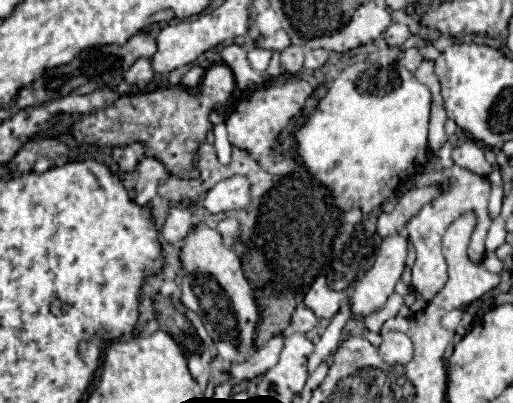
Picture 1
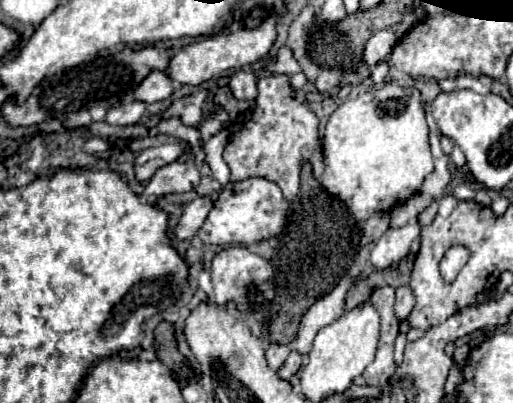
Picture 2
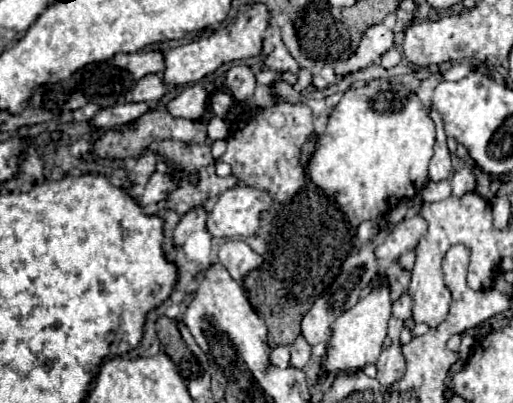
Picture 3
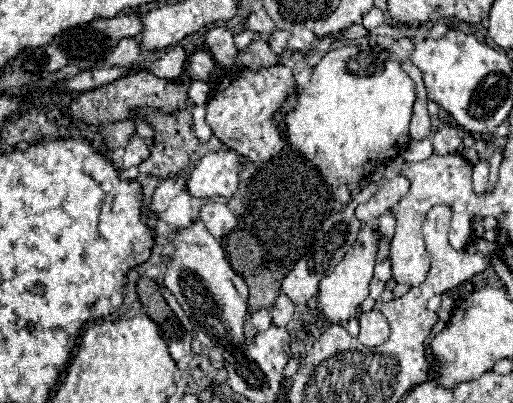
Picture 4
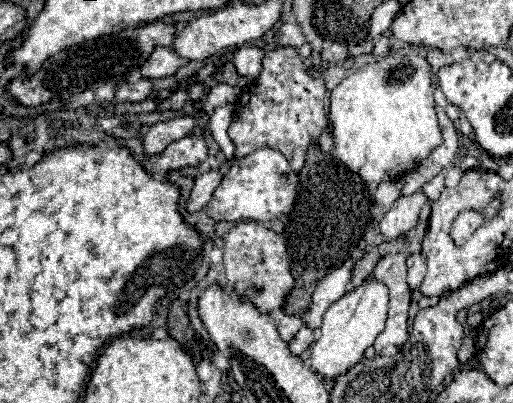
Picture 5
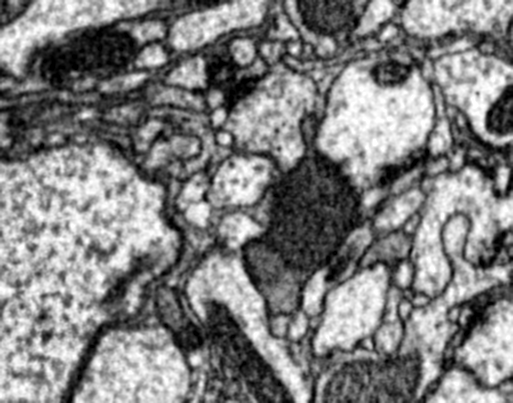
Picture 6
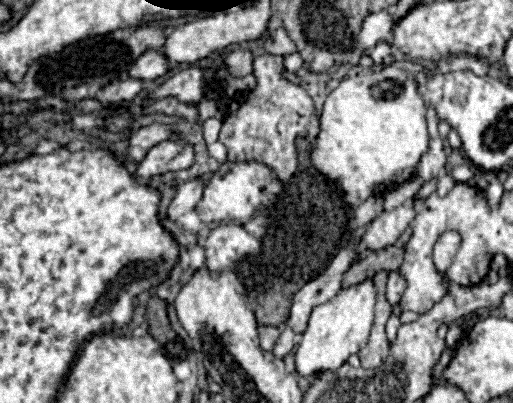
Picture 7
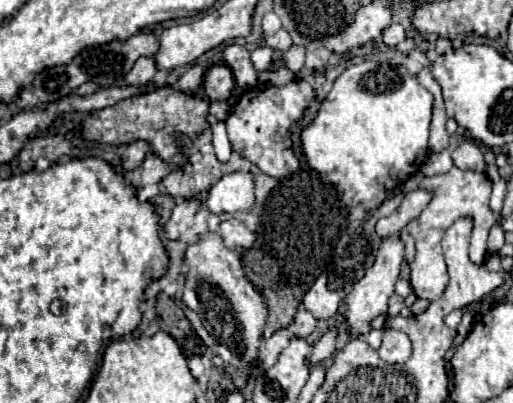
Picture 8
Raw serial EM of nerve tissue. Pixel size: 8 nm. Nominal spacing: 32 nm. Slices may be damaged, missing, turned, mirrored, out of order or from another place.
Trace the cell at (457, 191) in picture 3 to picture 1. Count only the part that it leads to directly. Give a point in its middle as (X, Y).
(469, 156)

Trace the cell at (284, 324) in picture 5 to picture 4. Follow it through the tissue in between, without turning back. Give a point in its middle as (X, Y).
(261, 320)

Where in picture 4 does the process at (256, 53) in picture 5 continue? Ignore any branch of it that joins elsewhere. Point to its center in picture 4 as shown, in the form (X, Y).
(221, 41)

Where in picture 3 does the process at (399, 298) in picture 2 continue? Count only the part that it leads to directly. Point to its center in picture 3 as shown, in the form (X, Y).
(403, 308)

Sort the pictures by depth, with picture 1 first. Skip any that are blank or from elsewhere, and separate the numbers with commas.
1, 8, 4, 3, 6, 7, 2, 5

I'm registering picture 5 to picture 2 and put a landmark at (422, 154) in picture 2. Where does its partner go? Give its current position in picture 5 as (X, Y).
(427, 123)

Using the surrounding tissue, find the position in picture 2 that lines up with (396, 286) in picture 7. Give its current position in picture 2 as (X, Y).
(402, 304)

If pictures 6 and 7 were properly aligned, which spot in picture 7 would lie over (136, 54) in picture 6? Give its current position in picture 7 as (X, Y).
(131, 64)

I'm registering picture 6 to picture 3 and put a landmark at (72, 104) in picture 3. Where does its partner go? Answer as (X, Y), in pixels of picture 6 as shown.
(72, 73)

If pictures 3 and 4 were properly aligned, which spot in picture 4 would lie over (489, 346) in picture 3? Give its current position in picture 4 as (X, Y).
(471, 306)

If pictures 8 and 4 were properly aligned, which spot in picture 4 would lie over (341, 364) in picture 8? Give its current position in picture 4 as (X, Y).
(320, 348)

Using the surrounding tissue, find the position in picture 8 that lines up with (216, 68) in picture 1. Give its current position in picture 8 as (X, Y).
(216, 68)

